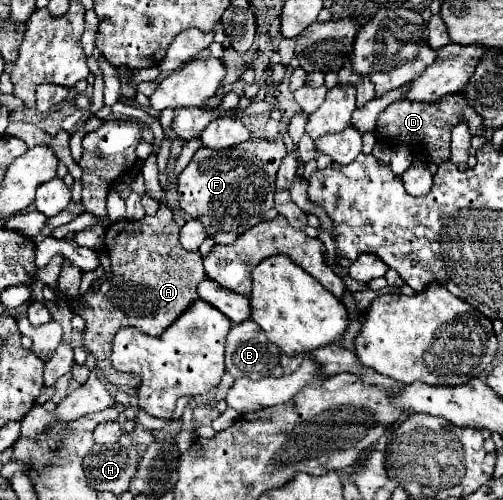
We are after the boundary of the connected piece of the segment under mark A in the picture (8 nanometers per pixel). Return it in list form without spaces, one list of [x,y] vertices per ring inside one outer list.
[[[160,205],[154,217],[144,217],[140,221],[122,219],[120,223],[110,225],[106,237],[116,237],[116,247],[106,249],[112,261],[114,277],[104,281],[98,293],[88,291],[86,297],[74,301],[76,315],[86,319],[84,331],[84,347],[94,355],[96,367],[102,371],[106,381],[114,385],[138,387],[140,379],[136,375],[118,373],[110,365],[112,355],[112,337],[122,327],[140,327],[148,335],[160,335],[180,313],[184,313],[186,305],[196,301],[196,287],[206,279],[202,267],[202,255],[198,251],[182,249],[178,241],[180,227],[174,223],[172,211]]]

